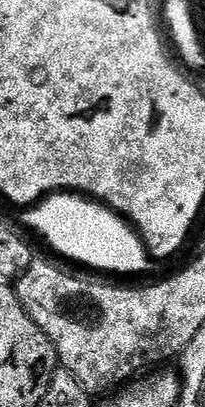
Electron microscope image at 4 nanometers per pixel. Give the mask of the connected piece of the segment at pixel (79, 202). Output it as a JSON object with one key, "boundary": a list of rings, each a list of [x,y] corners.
{"boundary":[[[55,192],[31,205],[25,214],[27,224],[40,237],[46,238],[52,249],[67,254],[74,262],[83,262],[94,270],[107,270],[110,274],[142,274],[152,265],[150,251],[146,249],[146,243],[138,237],[137,230],[121,214],[89,196],[78,192]]]}

